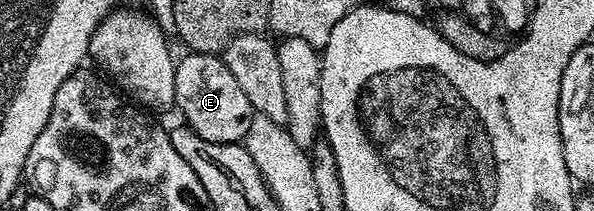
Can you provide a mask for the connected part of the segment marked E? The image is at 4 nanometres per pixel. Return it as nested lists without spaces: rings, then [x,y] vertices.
[[[193,52],[183,53],[183,58],[177,59],[174,71],[176,72],[176,96],[174,106],[182,109],[185,125],[194,130],[209,142],[233,142],[241,143],[245,139],[248,128],[252,125],[255,112],[252,104],[248,104],[248,96],[240,89],[240,84],[232,72],[228,72],[225,62],[221,57],[213,54],[196,54]]]

